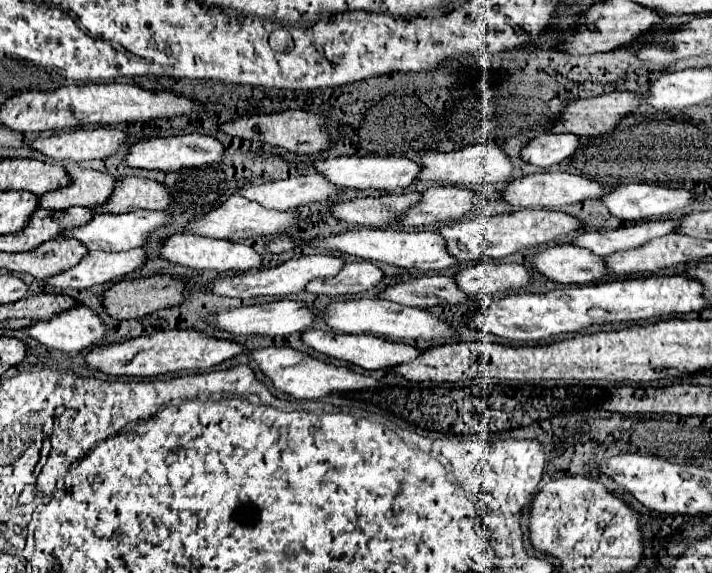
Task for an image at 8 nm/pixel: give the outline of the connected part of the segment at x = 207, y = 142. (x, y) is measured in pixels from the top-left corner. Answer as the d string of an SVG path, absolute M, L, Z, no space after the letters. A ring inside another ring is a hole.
M187 134L187 136L171 136L171 138L151 138L131 146L127 154L127 166L133 168L149 168L161 172L177 172L183 168L201 168L211 166L213 162L221 162L225 158L225 148L217 138L203 136L203 134Z

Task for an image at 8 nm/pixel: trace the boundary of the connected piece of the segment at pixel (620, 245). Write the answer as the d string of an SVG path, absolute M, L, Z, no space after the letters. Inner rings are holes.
M649 220L641 224L631 224L611 232L585 232L573 238L573 244L585 246L595 254L615 254L621 250L635 250L653 238L661 238L679 230L679 220Z

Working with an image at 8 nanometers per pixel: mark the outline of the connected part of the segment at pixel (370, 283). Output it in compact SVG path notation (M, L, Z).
M349 262L335 278L315 280L307 284L307 292L325 296L355 296L375 288L385 274L373 262Z

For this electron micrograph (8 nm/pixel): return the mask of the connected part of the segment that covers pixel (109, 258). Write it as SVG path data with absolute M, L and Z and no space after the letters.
M143 248L127 250L127 252L91 252L87 254L75 268L61 272L47 280L47 284L65 288L89 288L95 284L117 282L131 272L141 270L147 262L147 252Z

